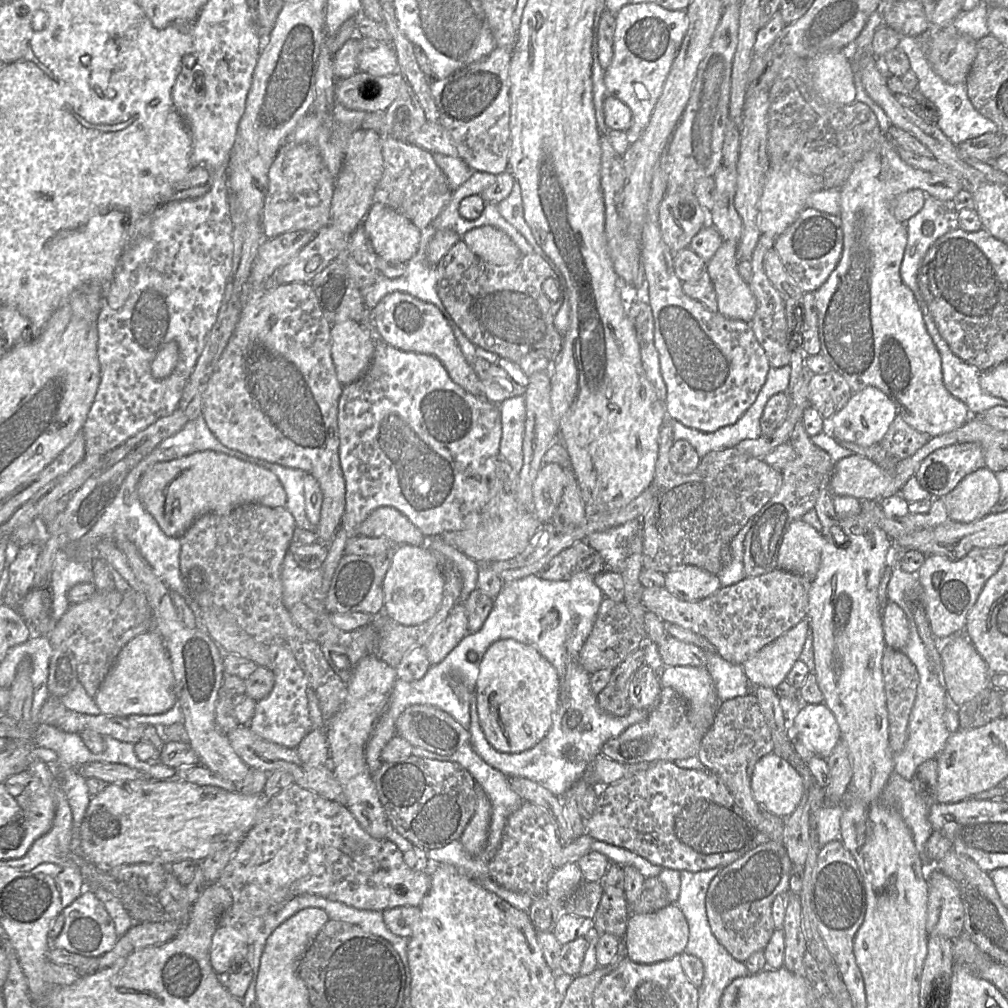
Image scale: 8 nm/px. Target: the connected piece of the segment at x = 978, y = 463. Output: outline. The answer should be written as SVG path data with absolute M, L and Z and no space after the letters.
M975 442L939 448L920 464L915 477L935 498L950 493L963 478L985 466L983 448Z

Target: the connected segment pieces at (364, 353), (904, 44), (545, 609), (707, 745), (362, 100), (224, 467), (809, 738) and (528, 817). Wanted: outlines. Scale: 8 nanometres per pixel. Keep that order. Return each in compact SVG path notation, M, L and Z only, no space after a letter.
M355 320L333 324L331 356L339 383L347 386L359 379L370 367L374 356L374 339Z
M902 36L897 47L902 49L909 59L910 69L918 78L917 89L938 110L939 119L936 126L954 145L985 133L997 134L996 124L981 115L972 105L967 95L965 83L949 84L933 70L926 56L926 44L927 42L922 37Z
M579 573L567 580L545 580L536 574L503 583L501 591L493 599L493 606L482 627L476 632L468 632L458 645L439 663L431 665L426 674L419 680L407 681L397 678L390 694L386 709L379 717L366 744L366 761L371 774L377 772L383 760L381 751L387 742L397 735L396 721L399 715L409 706L425 704L435 706L451 715L462 727L469 729L470 704L476 696L476 682L479 664L488 647L502 639L514 639L538 651L555 668L559 682L560 694L558 708L553 716L552 725L546 736L531 749L520 753L503 753L495 750L487 741L483 732L479 739L495 762L491 766L507 777L522 777L532 780L555 796L561 798L565 792L583 775L597 755L601 755L603 745L620 735L631 725L641 722L650 711L630 708L623 717L614 717L604 713L598 706L597 695L590 687L590 673L579 662L580 650L589 636L597 616L599 606L604 598L600 588L589 573Z
M753 693L720 702L715 721L702 739L697 756L704 767L722 779L735 803L750 817L759 833L783 843L784 819L759 804L751 790L755 764L773 751L773 741L765 716Z
M358 71L348 78L337 80L335 102L351 110L386 111L397 98L404 81L401 73L374 76Z
M205 450L149 468L138 483L138 497L169 537L182 538L201 515L227 515L236 507L256 503L285 507L286 492L275 474L259 465L223 453Z
M803 703L791 722L793 735L800 737L815 754L827 759L840 742L840 729L825 703Z
M524 802L512 813L503 831L501 844L489 862L489 876L500 886L532 897L543 895L554 868L552 857L562 848L556 828L541 807Z

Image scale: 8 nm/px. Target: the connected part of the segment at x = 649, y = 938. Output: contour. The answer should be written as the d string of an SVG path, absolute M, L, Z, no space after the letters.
M676 903L652 913L630 914L623 938L625 956L639 964L653 964L684 953L688 943L687 920Z

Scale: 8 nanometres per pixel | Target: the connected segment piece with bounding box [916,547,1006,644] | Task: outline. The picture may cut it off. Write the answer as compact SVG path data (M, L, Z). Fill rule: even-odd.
M1006 547L976 548L961 559L933 554L926 557L916 576L921 584L921 600L931 630L941 644L955 635L963 635L967 616L989 578L1000 568Z

